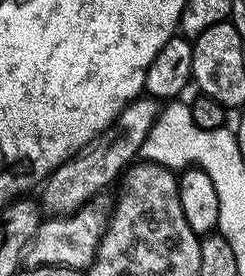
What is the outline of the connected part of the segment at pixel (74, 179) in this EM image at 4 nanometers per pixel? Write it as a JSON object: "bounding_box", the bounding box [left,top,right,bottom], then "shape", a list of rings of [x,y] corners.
{"bounding_box":[38,94,161,216],"shape":[[[147,94],[133,100],[117,116],[111,128],[107,128],[77,156],[70,157],[65,164],[58,166],[48,175],[39,189],[40,196],[38,195],[43,211],[54,216],[66,216],[83,207],[88,200],[101,195],[107,184],[112,184],[115,180],[117,183],[125,169],[140,156],[142,142],[146,142],[146,134],[150,134],[161,109],[161,101]]]}

